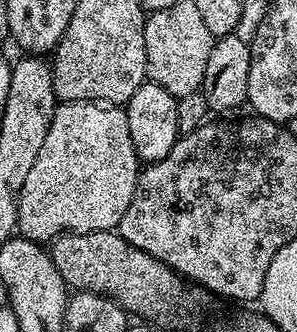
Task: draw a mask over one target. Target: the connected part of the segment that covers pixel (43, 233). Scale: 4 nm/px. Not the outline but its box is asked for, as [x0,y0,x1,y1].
[17,100,140,242]

